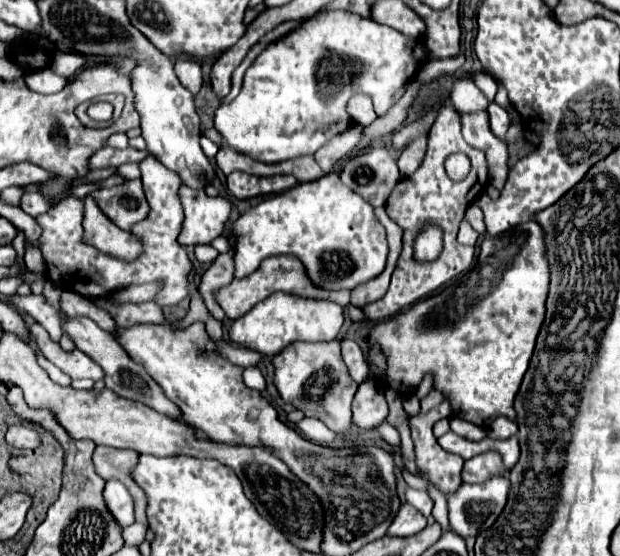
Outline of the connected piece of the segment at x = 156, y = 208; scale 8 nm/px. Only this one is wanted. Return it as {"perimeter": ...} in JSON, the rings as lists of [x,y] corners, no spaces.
{"perimeter":[[[148,155],[140,163],[144,193],[150,203],[150,213],[140,223],[132,225],[130,233],[136,235],[142,243],[142,255],[134,261],[124,261],[112,255],[98,251],[96,247],[84,243],[82,229],[84,204],[82,199],[68,197],[52,207],[48,213],[36,217],[36,223],[42,227],[38,239],[40,251],[46,263],[46,277],[60,289],[76,291],[82,297],[104,297],[120,289],[140,285],[140,283],[162,283],[164,287],[156,293],[154,303],[160,307],[176,307],[188,295],[188,277],[192,273],[192,261],[178,243],[182,229],[182,203],[178,199],[180,177],[174,171],[168,171],[158,159]]]}

